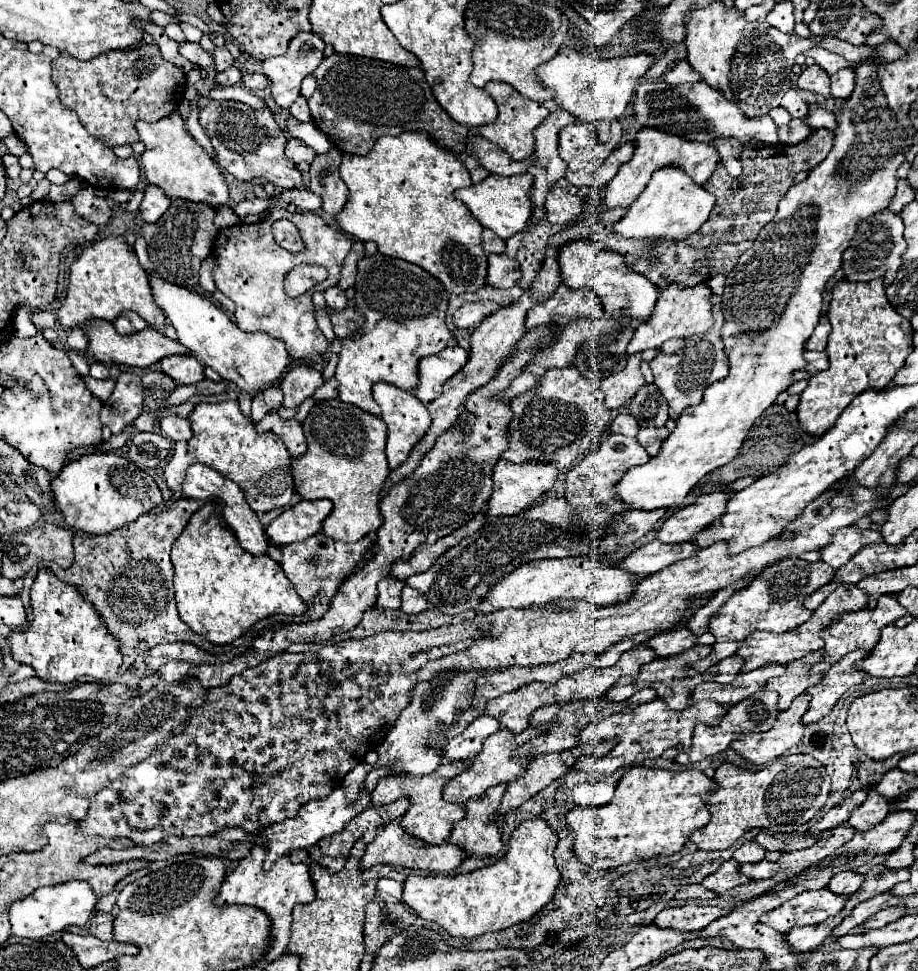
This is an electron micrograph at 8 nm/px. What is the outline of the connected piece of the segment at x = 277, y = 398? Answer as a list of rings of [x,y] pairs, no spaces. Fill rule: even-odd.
[[[279,385],[267,387],[261,393],[255,393],[253,397],[253,409],[251,409],[251,419],[257,423],[263,419],[263,415],[267,415],[269,411],[277,411],[283,403],[283,393],[279,389]]]

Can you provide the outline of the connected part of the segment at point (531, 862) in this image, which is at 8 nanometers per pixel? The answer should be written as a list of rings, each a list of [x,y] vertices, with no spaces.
[[[527,819],[511,833],[509,849],[505,857],[501,857],[497,863],[465,875],[447,875],[447,877],[411,875],[403,883],[403,903],[409,905],[421,919],[441,925],[453,937],[479,937],[489,931],[507,929],[515,923],[531,919],[553,899],[555,887],[561,881],[561,875],[553,859],[555,847],[557,847],[557,833],[543,819]]]

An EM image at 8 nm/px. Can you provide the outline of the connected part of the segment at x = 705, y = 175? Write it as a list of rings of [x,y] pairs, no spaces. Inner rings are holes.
[[[643,127],[635,135],[635,153],[633,153],[633,157],[619,167],[617,175],[607,185],[605,205],[609,209],[629,207],[631,201],[647,187],[647,183],[651,179],[651,173],[655,169],[671,165],[671,163],[685,169],[685,173],[689,173],[691,179],[695,179],[699,185],[705,185],[705,181],[713,175],[713,171],[717,167],[717,161],[719,161],[719,155],[717,155],[717,149],[711,143],[693,143],[693,141],[681,139],[679,135],[669,135],[669,133],[657,131],[653,127]]]

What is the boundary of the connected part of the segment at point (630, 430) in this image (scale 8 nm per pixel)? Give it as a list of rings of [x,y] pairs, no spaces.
[[[625,413],[625,415],[617,415],[611,423],[611,433],[621,433],[621,435],[629,435],[629,437],[637,437],[637,421],[633,419],[633,415]]]

